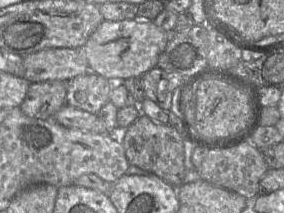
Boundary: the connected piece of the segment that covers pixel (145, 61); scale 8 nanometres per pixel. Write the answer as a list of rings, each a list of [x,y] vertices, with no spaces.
[[[103,20],[82,46],[82,51],[91,72],[113,83],[123,82],[130,77],[141,77],[157,66],[159,56],[164,51],[170,34],[157,27],[151,20]]]

